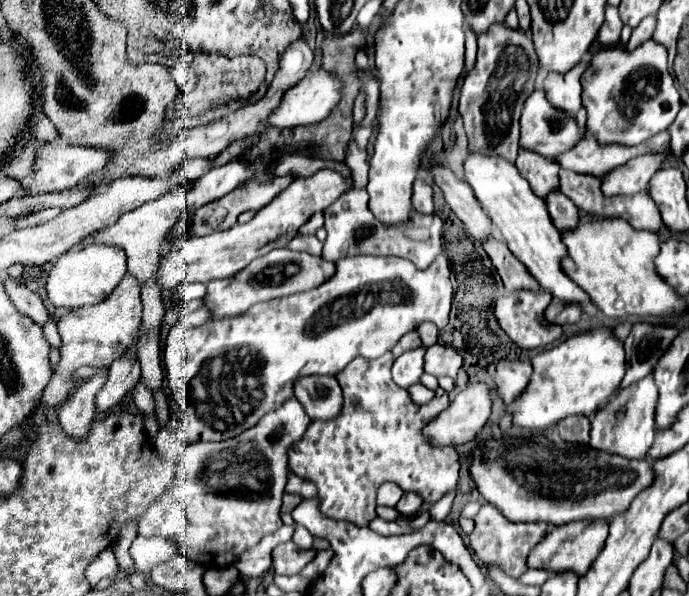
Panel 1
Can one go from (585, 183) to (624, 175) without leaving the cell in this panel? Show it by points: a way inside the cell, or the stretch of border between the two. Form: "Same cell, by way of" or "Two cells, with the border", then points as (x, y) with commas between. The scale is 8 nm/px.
Two cells, with the border (602, 179), (601, 190), (603, 191), (603, 194), (605, 194), (605, 196), (616, 196), (619, 194), (633, 195), (638, 194), (639, 192), (648, 191)

